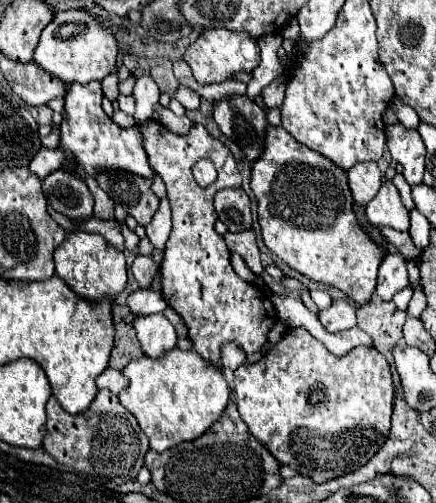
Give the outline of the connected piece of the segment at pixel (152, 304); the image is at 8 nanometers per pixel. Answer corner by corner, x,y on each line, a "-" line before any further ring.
137,289
127,297
127,305
131,313
137,315
153,315
153,313
163,313
167,303
163,301
159,291
153,289

